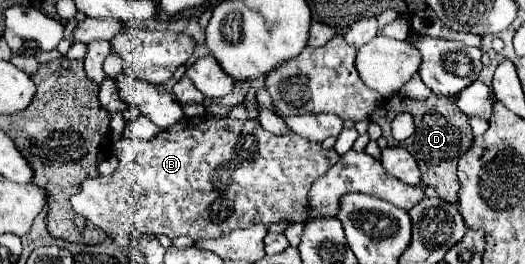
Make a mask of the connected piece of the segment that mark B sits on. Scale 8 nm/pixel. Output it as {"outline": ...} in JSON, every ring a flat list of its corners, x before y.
{"outline":[[213,115,185,117,151,139,123,137,113,145,113,153,119,159,117,171,83,181,81,191,71,197,71,205,87,221,103,229,117,247,129,247,135,233,161,233,169,239,185,235,199,241,219,239,253,223,303,223,311,183,335,163,331,151,323,151,319,143,295,133,279,137,265,131,257,121,221,119]]}

